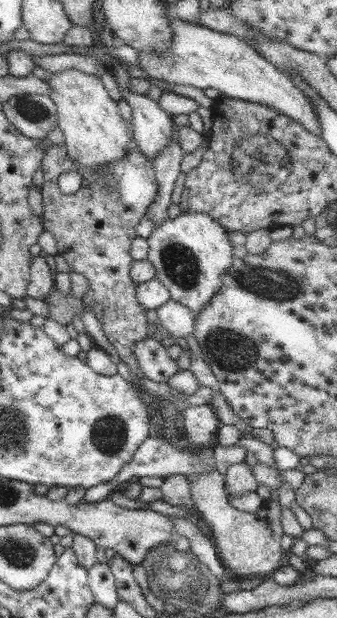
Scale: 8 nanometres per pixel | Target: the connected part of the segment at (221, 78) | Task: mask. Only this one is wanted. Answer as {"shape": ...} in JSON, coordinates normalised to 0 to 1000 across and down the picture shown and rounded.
{"shape":[[[504,29],[510,58],[496,83],[407,84],[407,107],[433,123],[499,136],[558,138],[605,147],[638,144],[650,154],[691,157],[816,175],[828,183],[884,196],[914,214],[953,220],[950,196],[938,175],[920,168],[896,146],[751,74],[677,53],[632,52],[596,40],[558,39],[540,32]]]}

